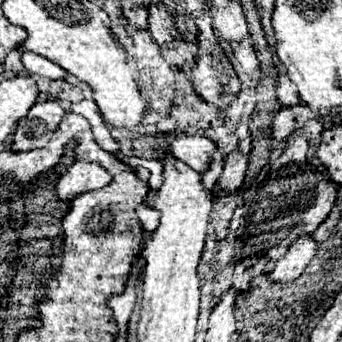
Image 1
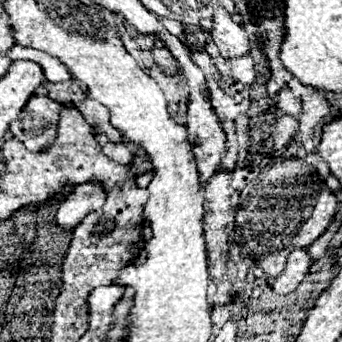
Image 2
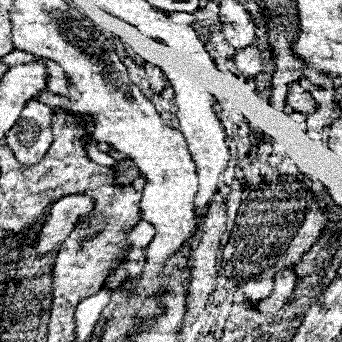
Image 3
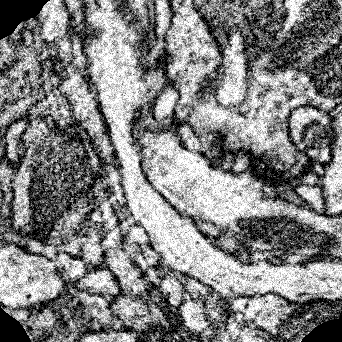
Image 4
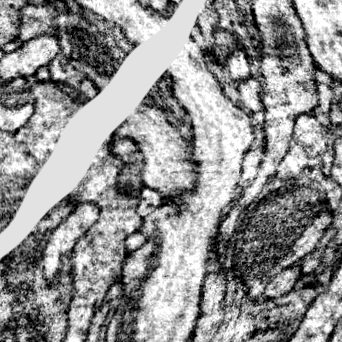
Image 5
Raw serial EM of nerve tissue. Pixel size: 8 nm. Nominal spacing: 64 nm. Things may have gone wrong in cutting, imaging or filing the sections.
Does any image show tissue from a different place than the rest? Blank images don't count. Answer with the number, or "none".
none

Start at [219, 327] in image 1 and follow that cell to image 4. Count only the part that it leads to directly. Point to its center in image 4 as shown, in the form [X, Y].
[53, 17]

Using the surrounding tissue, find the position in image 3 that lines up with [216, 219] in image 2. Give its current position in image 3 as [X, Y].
[215, 233]

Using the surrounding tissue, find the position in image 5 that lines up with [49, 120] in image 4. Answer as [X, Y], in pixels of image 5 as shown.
[250, 285]

